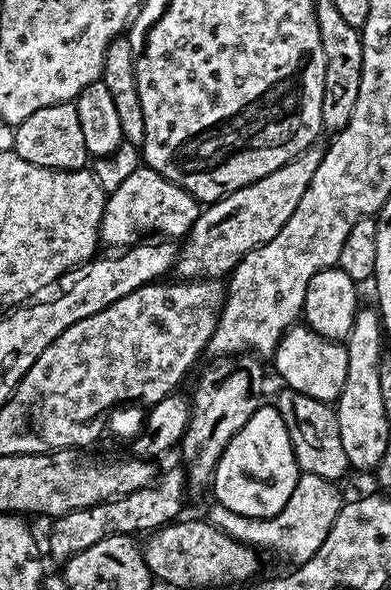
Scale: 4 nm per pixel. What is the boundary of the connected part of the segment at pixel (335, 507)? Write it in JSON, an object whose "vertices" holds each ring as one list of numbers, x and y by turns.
{"vertices":[[299,473,296,488,292,488,292,496,288,496,288,504,276,516,271,518,245,518,228,508,211,505,208,521,228,536,240,540,246,546,261,548,263,551,275,550,283,554,290,564,306,562,324,544,324,536,332,528,336,516,342,511,344,498,338,495,339,487,335,483,324,480,320,476]]}

